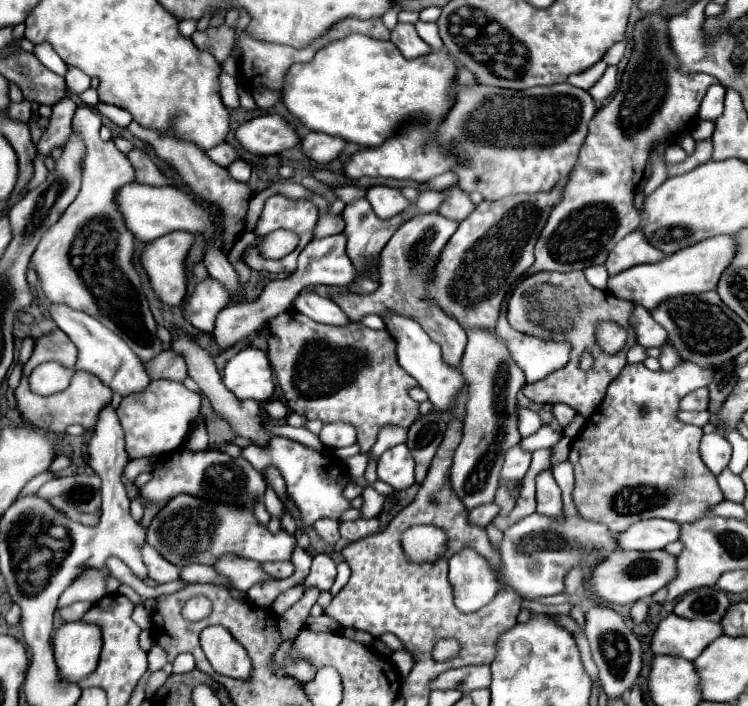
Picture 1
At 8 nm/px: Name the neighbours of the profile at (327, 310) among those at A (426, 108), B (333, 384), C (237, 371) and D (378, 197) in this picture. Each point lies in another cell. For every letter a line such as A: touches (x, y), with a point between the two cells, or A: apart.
A: apart
B: touches (318, 321)
C: apart
D: apart

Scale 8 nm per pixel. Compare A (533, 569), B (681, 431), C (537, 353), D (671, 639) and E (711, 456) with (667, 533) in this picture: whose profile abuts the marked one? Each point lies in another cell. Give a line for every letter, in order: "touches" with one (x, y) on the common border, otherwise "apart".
A: touches (615, 541)
B: touches (649, 518)
C: apart
D: apart
E: apart

